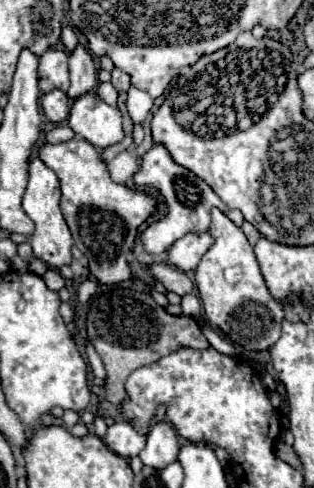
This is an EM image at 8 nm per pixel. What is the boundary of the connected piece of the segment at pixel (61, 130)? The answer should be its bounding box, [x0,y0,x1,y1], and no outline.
[45,127,75,143]

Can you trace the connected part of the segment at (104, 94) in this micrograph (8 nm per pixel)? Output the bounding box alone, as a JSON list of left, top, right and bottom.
[97,83,117,105]

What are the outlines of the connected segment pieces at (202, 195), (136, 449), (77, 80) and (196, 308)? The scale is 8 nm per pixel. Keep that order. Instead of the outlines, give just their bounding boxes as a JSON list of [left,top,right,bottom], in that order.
[[133,143,229,255],[103,421,147,459],[67,45,99,99],[181,293,201,319]]

